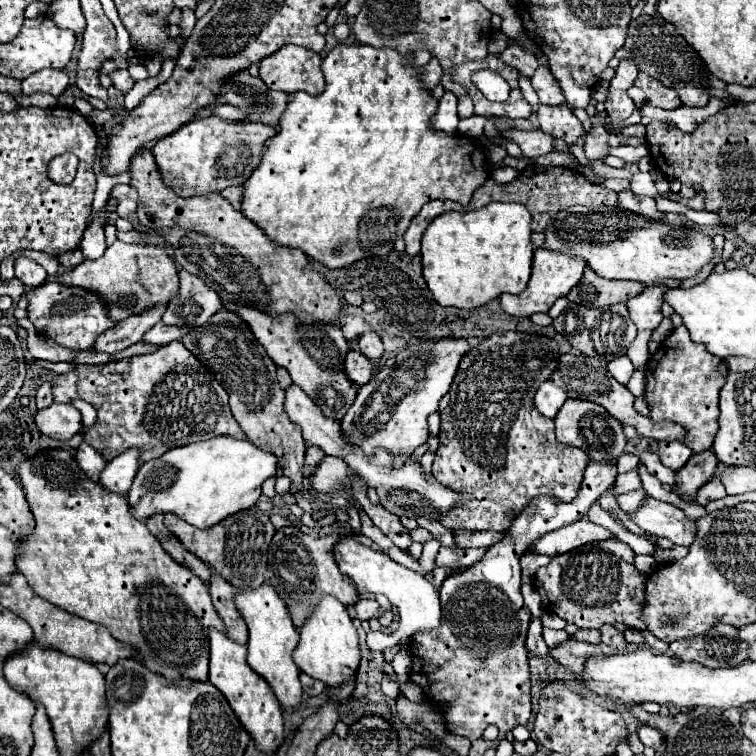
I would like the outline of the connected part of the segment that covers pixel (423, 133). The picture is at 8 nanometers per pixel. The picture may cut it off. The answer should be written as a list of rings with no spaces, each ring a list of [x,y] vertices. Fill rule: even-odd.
[[[337,44],[325,58],[323,58],[323,74],[325,74],[325,90],[319,96],[311,96],[307,92],[293,94],[291,102],[287,104],[287,110],[281,116],[281,130],[273,138],[265,142],[263,158],[257,170],[251,174],[251,178],[243,184],[243,214],[253,220],[257,226],[265,230],[271,240],[275,240],[281,246],[301,248],[309,258],[315,258],[323,262],[329,268],[343,268],[349,266],[361,258],[369,256],[383,256],[393,250],[393,244],[399,236],[405,234],[411,220],[419,214],[421,206],[431,200],[453,200],[461,206],[467,206],[473,192],[485,184],[489,178],[489,166],[485,148],[477,138],[465,138],[461,134],[445,134],[435,128],[431,128],[431,118],[437,112],[439,100],[431,94],[431,90],[423,88],[419,66],[413,62],[413,54],[401,54],[393,48],[373,48],[367,44]]]

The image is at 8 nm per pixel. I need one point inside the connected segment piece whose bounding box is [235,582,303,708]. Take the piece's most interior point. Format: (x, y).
(272, 637)

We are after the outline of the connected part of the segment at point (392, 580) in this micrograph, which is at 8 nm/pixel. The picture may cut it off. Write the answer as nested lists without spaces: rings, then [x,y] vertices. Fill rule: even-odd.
[[[341,540],[333,546],[331,552],[335,556],[335,562],[339,564],[339,570],[355,582],[357,592],[361,596],[383,594],[389,598],[391,606],[395,606],[399,612],[399,626],[395,632],[384,634],[382,631],[371,630],[367,633],[366,641],[371,650],[387,650],[387,648],[397,646],[401,640],[409,640],[415,632],[439,628],[439,624],[441,624],[439,590],[423,574],[417,574],[417,572],[393,562],[385,552],[371,550],[367,546],[361,546],[355,540]]]

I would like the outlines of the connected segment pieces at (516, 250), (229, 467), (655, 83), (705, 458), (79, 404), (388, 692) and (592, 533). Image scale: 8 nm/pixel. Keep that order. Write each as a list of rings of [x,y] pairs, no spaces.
[[[491,202],[479,210],[467,212],[445,212],[437,216],[425,230],[421,240],[421,262],[423,278],[441,306],[457,306],[463,310],[479,308],[493,298],[511,292],[519,294],[525,290],[533,264],[533,242],[531,242],[531,214],[523,204]]]
[[[215,436],[211,440],[171,448],[163,456],[145,462],[127,494],[131,514],[145,520],[155,512],[173,512],[197,528],[209,528],[223,518],[251,508],[261,496],[261,484],[275,476],[277,456],[261,450],[247,438]]]
[[[639,74],[639,78],[637,78],[635,84],[637,84],[639,88],[643,88],[643,92],[645,92],[645,96],[647,96],[647,102],[653,104],[653,106],[659,106],[659,108],[663,108],[663,110],[675,110],[675,108],[681,106],[679,96],[677,96],[671,88],[663,86],[659,80],[653,80],[653,78],[649,78],[649,76]]]
[[[711,450],[693,454],[689,462],[677,472],[677,494],[695,496],[695,492],[713,478],[715,468],[719,468],[719,460],[715,460]]]
[[[79,399],[74,400],[72,404],[81,412],[83,427],[86,429],[92,427],[95,424],[97,417],[95,408],[84,400]]]
[[[385,676],[385,678],[383,678],[381,688],[383,688],[385,696],[389,696],[389,698],[395,701],[399,698],[399,684],[397,684],[397,680],[393,680],[391,676]]]
[[[583,518],[583,520],[577,520],[575,524],[569,524],[567,528],[559,528],[555,532],[543,534],[535,542],[535,552],[545,554],[545,556],[557,556],[557,554],[565,554],[577,546],[605,540],[611,536],[613,534],[609,530],[605,530],[603,526],[597,526]]]

